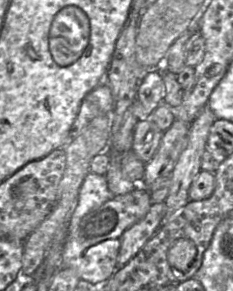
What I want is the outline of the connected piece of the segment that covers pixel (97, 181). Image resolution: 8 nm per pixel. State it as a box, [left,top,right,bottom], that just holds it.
[69,172,114,225]

